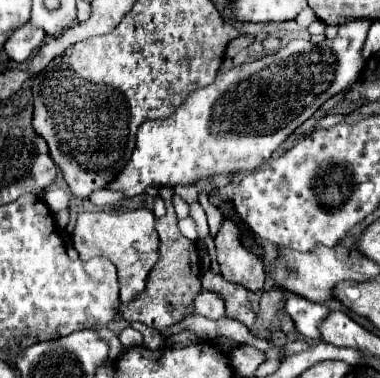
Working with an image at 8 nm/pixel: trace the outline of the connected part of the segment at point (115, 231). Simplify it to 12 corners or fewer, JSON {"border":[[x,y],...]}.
{"border":[[149,209],[79,213],[81,261],[107,257],[121,301],[145,289],[159,237]]}

